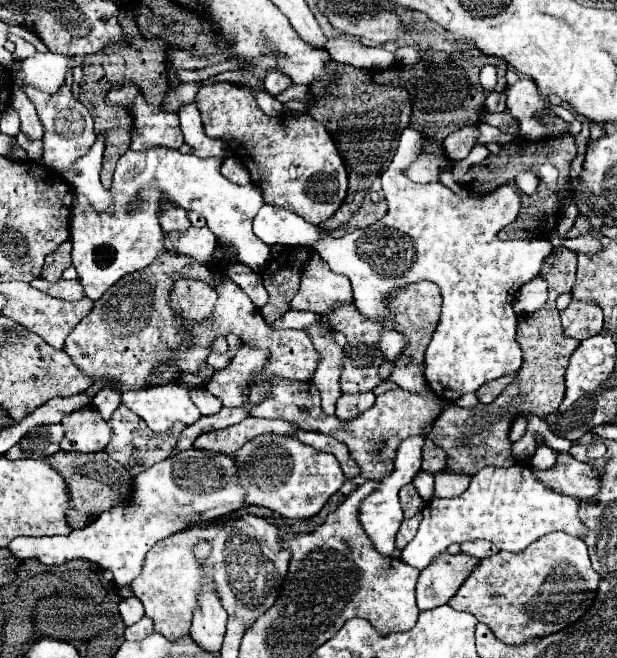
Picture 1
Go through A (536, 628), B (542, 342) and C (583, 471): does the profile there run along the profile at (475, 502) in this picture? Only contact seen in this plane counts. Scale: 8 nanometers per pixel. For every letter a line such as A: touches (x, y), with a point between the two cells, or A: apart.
A: touches (539, 538)
B: touches (494, 466)
C: touches (551, 488)

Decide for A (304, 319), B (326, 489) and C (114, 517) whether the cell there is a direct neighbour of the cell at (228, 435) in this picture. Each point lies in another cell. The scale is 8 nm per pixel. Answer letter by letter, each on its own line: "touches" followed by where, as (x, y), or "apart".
A: apart
B: touches (261, 434)
C: touches (211, 452)

